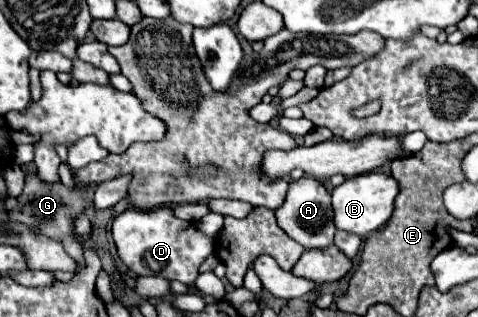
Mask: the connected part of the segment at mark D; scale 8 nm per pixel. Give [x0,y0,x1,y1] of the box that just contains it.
[112,207,214,285]

